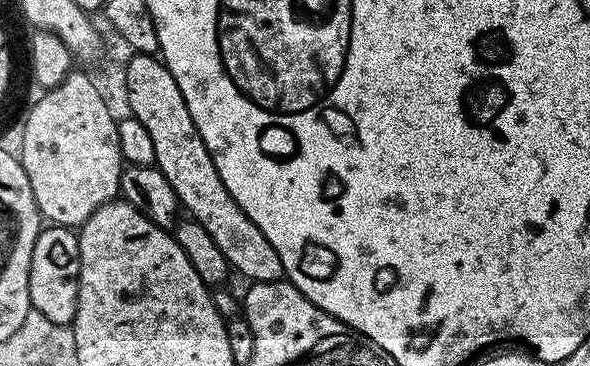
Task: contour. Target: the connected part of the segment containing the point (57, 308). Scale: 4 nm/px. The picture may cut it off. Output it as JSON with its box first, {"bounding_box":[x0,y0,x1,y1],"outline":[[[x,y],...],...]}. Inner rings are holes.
{"bounding_box":[29,225,80,325],"outline":[[[48,225],[40,229],[30,263],[29,292],[31,307],[56,325],[70,325],[79,301],[80,242],[74,229]]]}

